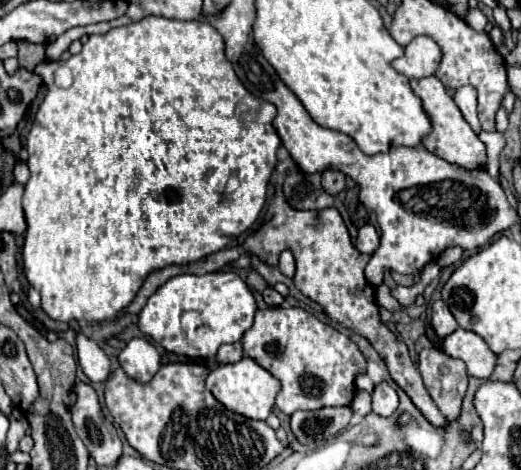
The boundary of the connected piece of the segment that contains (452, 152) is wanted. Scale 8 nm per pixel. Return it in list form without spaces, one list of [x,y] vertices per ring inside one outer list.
[[[424,77],[424,79],[412,79],[410,81],[412,91],[424,101],[424,109],[432,119],[432,133],[424,139],[424,147],[438,157],[460,165],[464,169],[484,169],[488,165],[486,157],[486,145],[478,139],[478,135],[472,131],[468,121],[460,115],[460,109],[456,107],[454,99],[448,95],[446,87],[440,83],[438,77]]]

